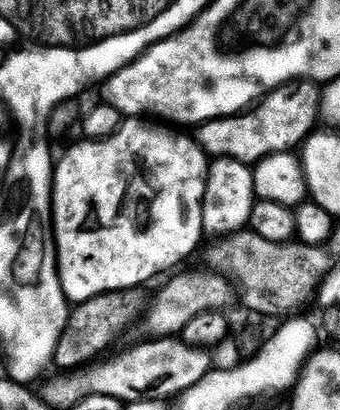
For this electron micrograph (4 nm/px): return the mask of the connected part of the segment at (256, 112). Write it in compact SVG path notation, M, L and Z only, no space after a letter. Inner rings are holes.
M300 80L294 87L276 88L266 94L253 110L244 112L238 119L202 124L199 129L202 150L212 158L231 158L250 165L269 155L290 152L295 149L293 147L298 148L316 128L314 125L321 115L322 98L322 88L314 80Z

